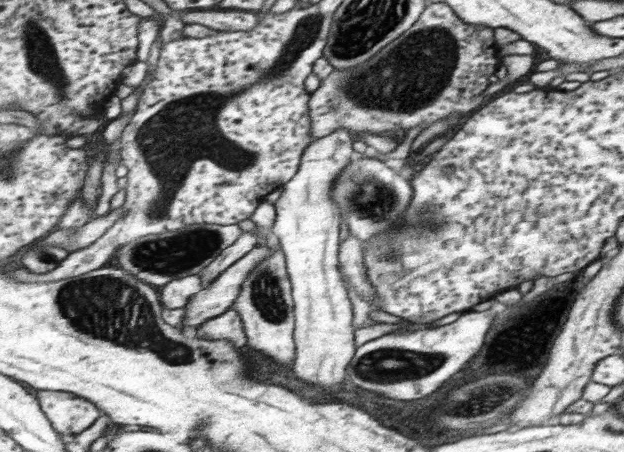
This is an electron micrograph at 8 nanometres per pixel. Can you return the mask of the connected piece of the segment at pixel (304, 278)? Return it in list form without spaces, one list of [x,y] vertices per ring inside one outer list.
[[[347,129],[335,130],[325,137],[314,138],[313,143],[304,150],[303,157],[300,158],[299,170],[281,187],[281,193],[273,203],[275,217],[270,227],[270,234],[275,239],[275,244],[279,245],[279,250],[284,252],[287,272],[291,278],[291,297],[295,304],[296,353],[291,370],[296,379],[319,387],[331,387],[335,383],[341,383],[345,367],[349,367],[353,358],[351,305],[337,269],[339,207],[332,199],[332,185],[349,163],[353,141],[351,135],[347,135]]]

